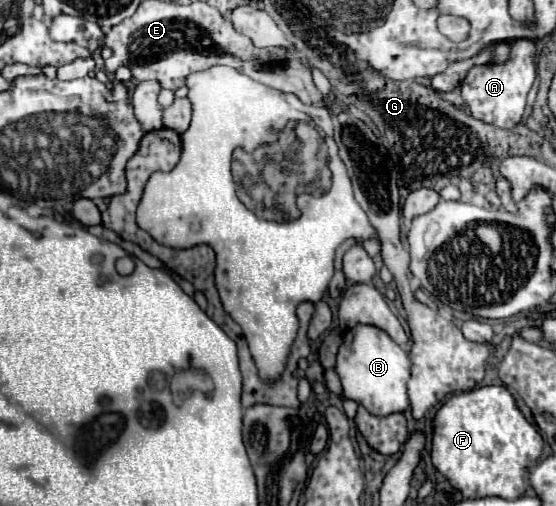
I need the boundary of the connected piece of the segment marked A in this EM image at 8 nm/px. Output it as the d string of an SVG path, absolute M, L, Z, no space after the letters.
M517 39L511 47L509 61L473 67L461 83L461 95L469 103L473 117L491 123L499 129L513 129L527 105L527 93L535 81L535 43L531 39Z

